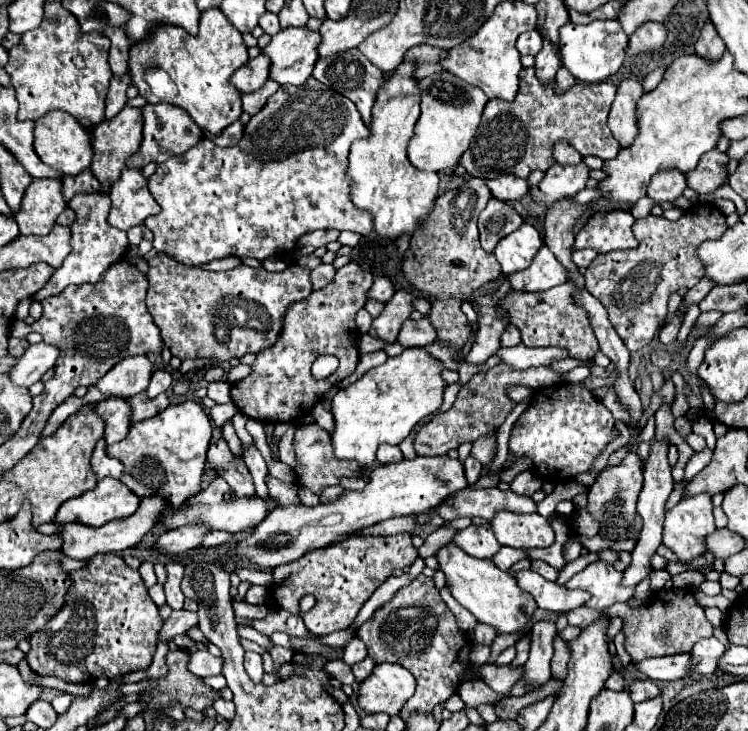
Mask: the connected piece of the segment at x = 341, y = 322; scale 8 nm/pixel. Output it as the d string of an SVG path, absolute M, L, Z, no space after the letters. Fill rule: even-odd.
M349 262L337 270L333 282L323 290L313 290L305 300L291 304L287 308L281 334L271 348L265 348L257 354L251 374L231 386L231 398L239 412L247 418L259 422L293 422L309 414L315 398L321 398L333 380L343 380L353 374L359 352L355 340L359 330L355 326L355 314L365 306L365 292L371 288L373 276L361 270L357 264ZM321 354L333 354L339 358L339 368L325 380L315 380L311 376L311 364Z

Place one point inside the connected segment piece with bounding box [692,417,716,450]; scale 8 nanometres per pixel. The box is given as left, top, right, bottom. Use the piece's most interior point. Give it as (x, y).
(703, 427)

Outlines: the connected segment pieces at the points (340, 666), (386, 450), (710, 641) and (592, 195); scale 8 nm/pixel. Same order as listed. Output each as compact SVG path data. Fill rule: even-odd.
M331 660L331 664L327 664L325 670L329 670L333 678L341 680L341 684L353 684L355 682L355 678L351 674L351 668L345 666L343 660Z
M381 444L379 452L377 452L377 462L379 464L391 464L391 462L399 462L399 460L403 460L403 454L401 454L399 446Z
M711 636L711 638L705 638L705 640L699 640L695 646L693 646L693 650L691 650L691 654L699 660L699 664L695 666L695 674L703 674L703 676L707 676L707 674L713 674L715 670L717 670L717 658L721 656L725 652L725 646L715 638L715 636Z
M585 187L575 195L575 201L579 204L588 204L601 198L601 192L597 188Z

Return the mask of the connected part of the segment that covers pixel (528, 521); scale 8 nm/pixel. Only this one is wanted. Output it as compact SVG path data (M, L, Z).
M503 510L491 520L491 530L501 546L511 548L545 548L555 540L549 520L539 514L517 514Z

